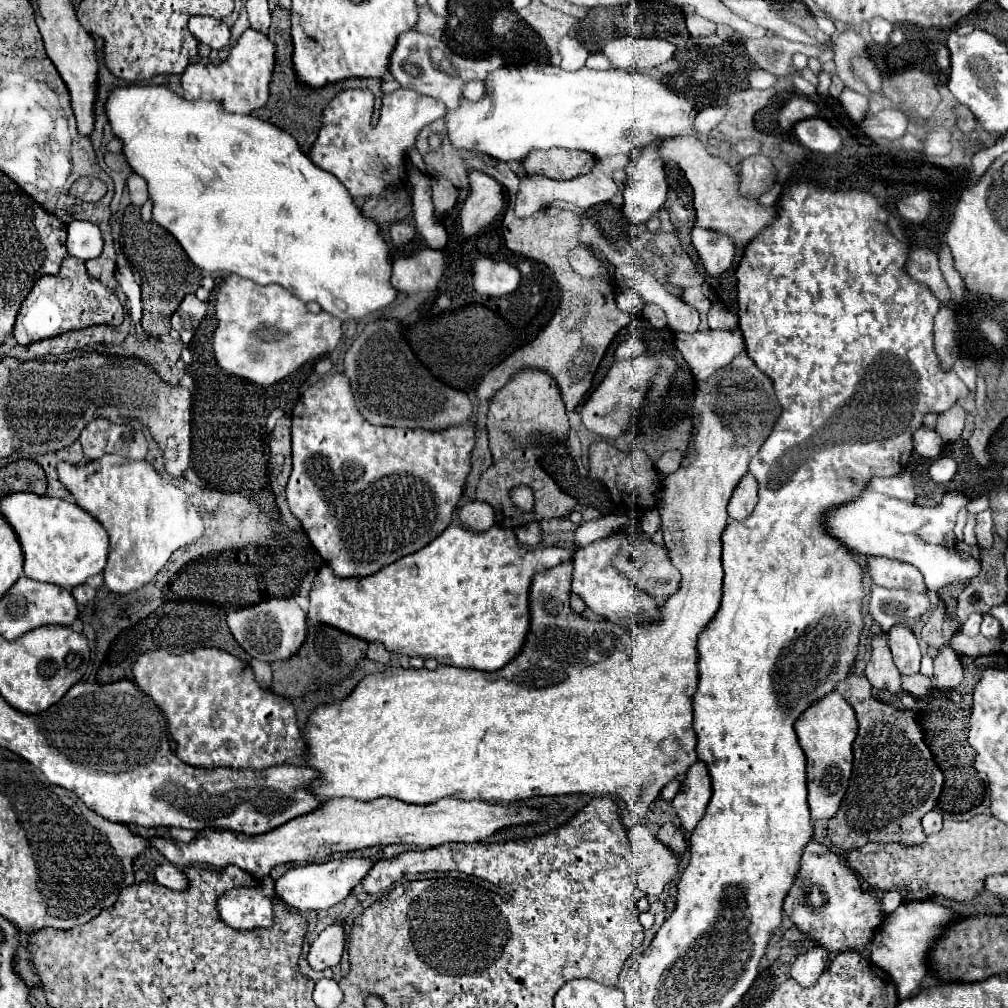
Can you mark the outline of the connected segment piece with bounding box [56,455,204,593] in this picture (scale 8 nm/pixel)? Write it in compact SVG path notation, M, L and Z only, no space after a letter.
M104 455L82 467L60 461L56 471L76 503L106 525L110 535L110 555L104 569L104 581L114 593L140 589L166 565L176 549L194 543L204 533L204 521L188 495L158 475L148 461Z

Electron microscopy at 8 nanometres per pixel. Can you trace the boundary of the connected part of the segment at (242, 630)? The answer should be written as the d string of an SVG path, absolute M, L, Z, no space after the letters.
M268 599L258 605L230 611L228 627L240 647L260 661L286 661L298 653L306 639L306 611L294 599Z

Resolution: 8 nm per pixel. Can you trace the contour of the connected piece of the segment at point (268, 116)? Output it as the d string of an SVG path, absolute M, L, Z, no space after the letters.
M276 7L272 11L272 25L270 25L270 31L268 31L268 37L270 41L276 45L276 71L272 75L272 83L270 83L270 99L268 103L254 111L252 115L258 117L258 119L264 119L276 127L280 127L282 131L286 131L288 135L292 135L300 149L304 153L310 151L312 143L316 141L318 137L318 131L320 131L320 123L322 123L322 111L324 107L328 105L328 101L332 97L336 97L342 89L356 89L356 87L362 87L362 89L372 89L372 93L376 95L376 109L380 109L380 99L382 99L382 91L380 91L380 79L346 79L346 81L338 81L338 83L330 83L322 89L306 89L304 85L300 85L296 81L296 75L294 75L294 69L292 69L292 37L290 37L290 11L286 9L280 9Z

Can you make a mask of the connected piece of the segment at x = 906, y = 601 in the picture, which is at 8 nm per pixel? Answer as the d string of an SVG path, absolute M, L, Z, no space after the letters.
M872 587L870 593L870 615L880 623L884 631L900 623L912 623L926 615L930 601L926 593L910 593L902 589Z

